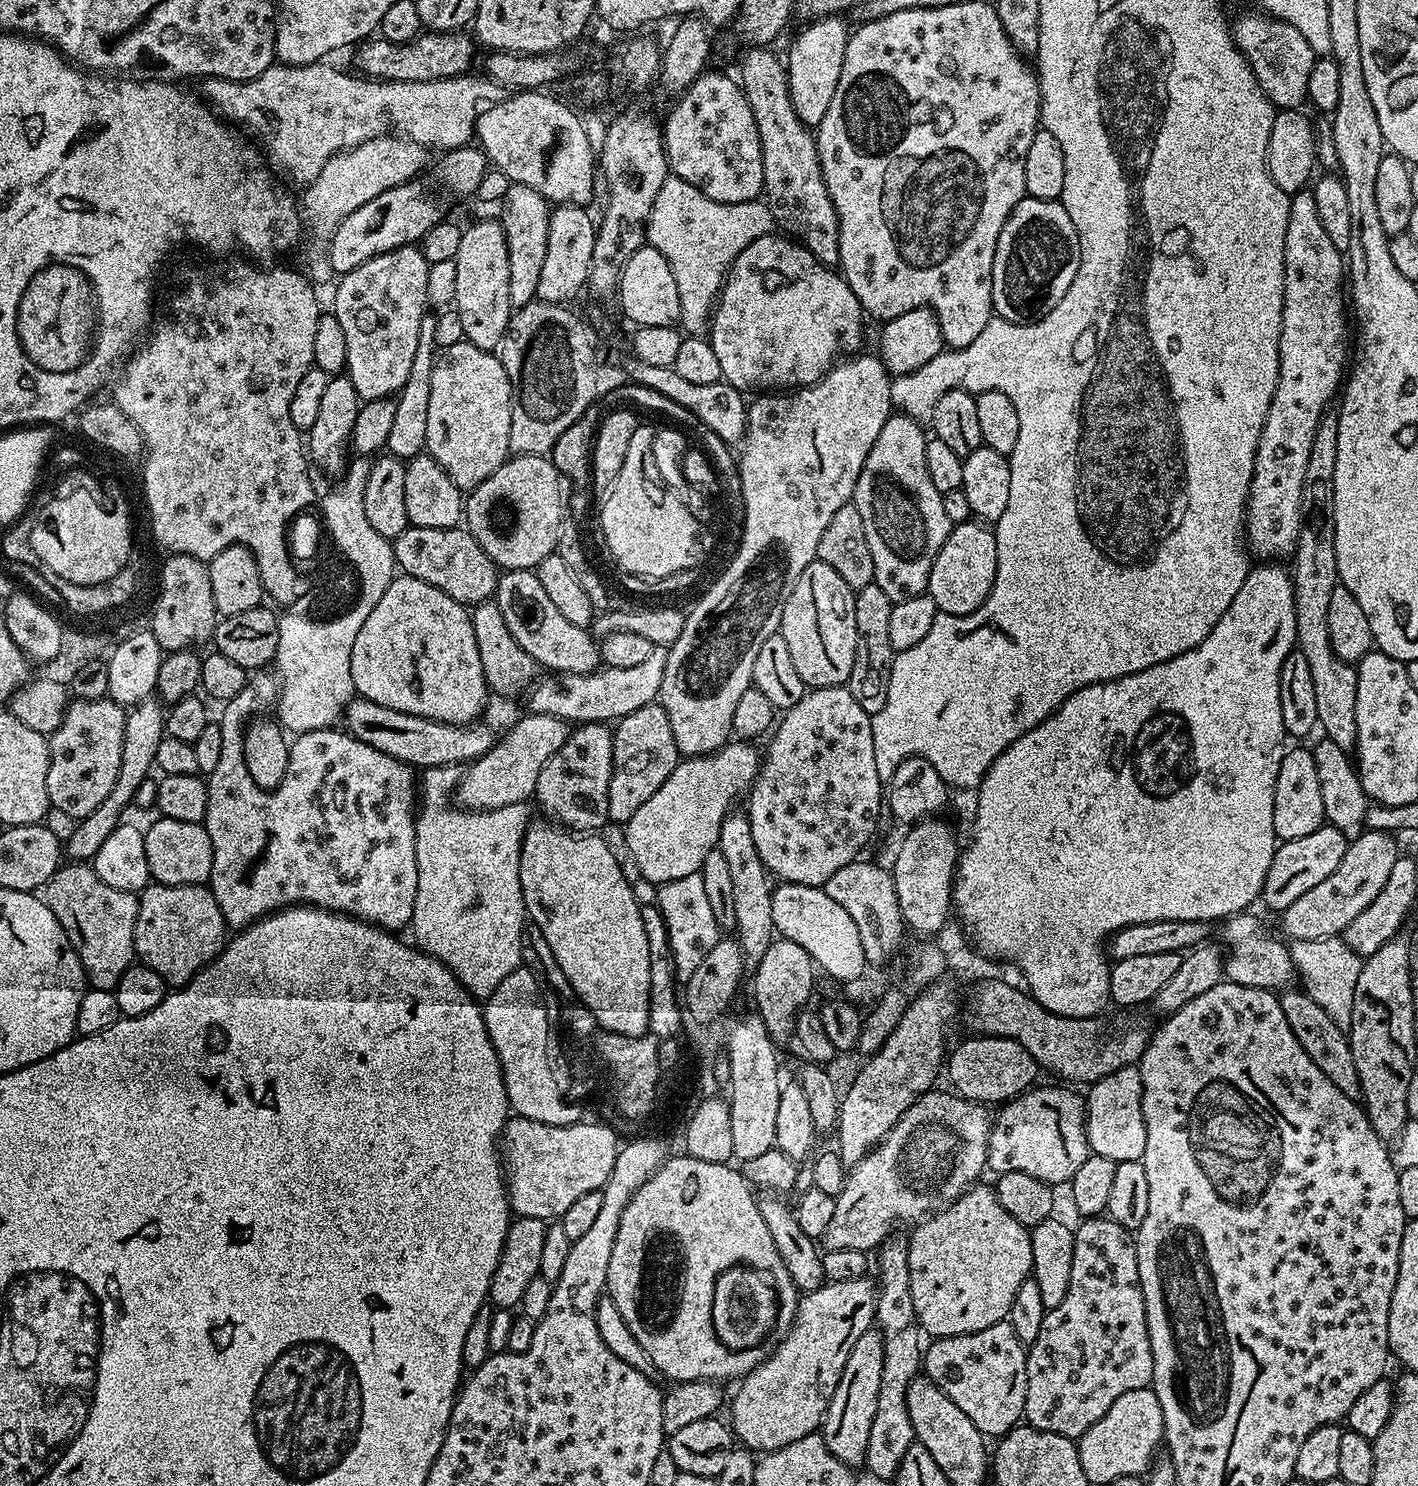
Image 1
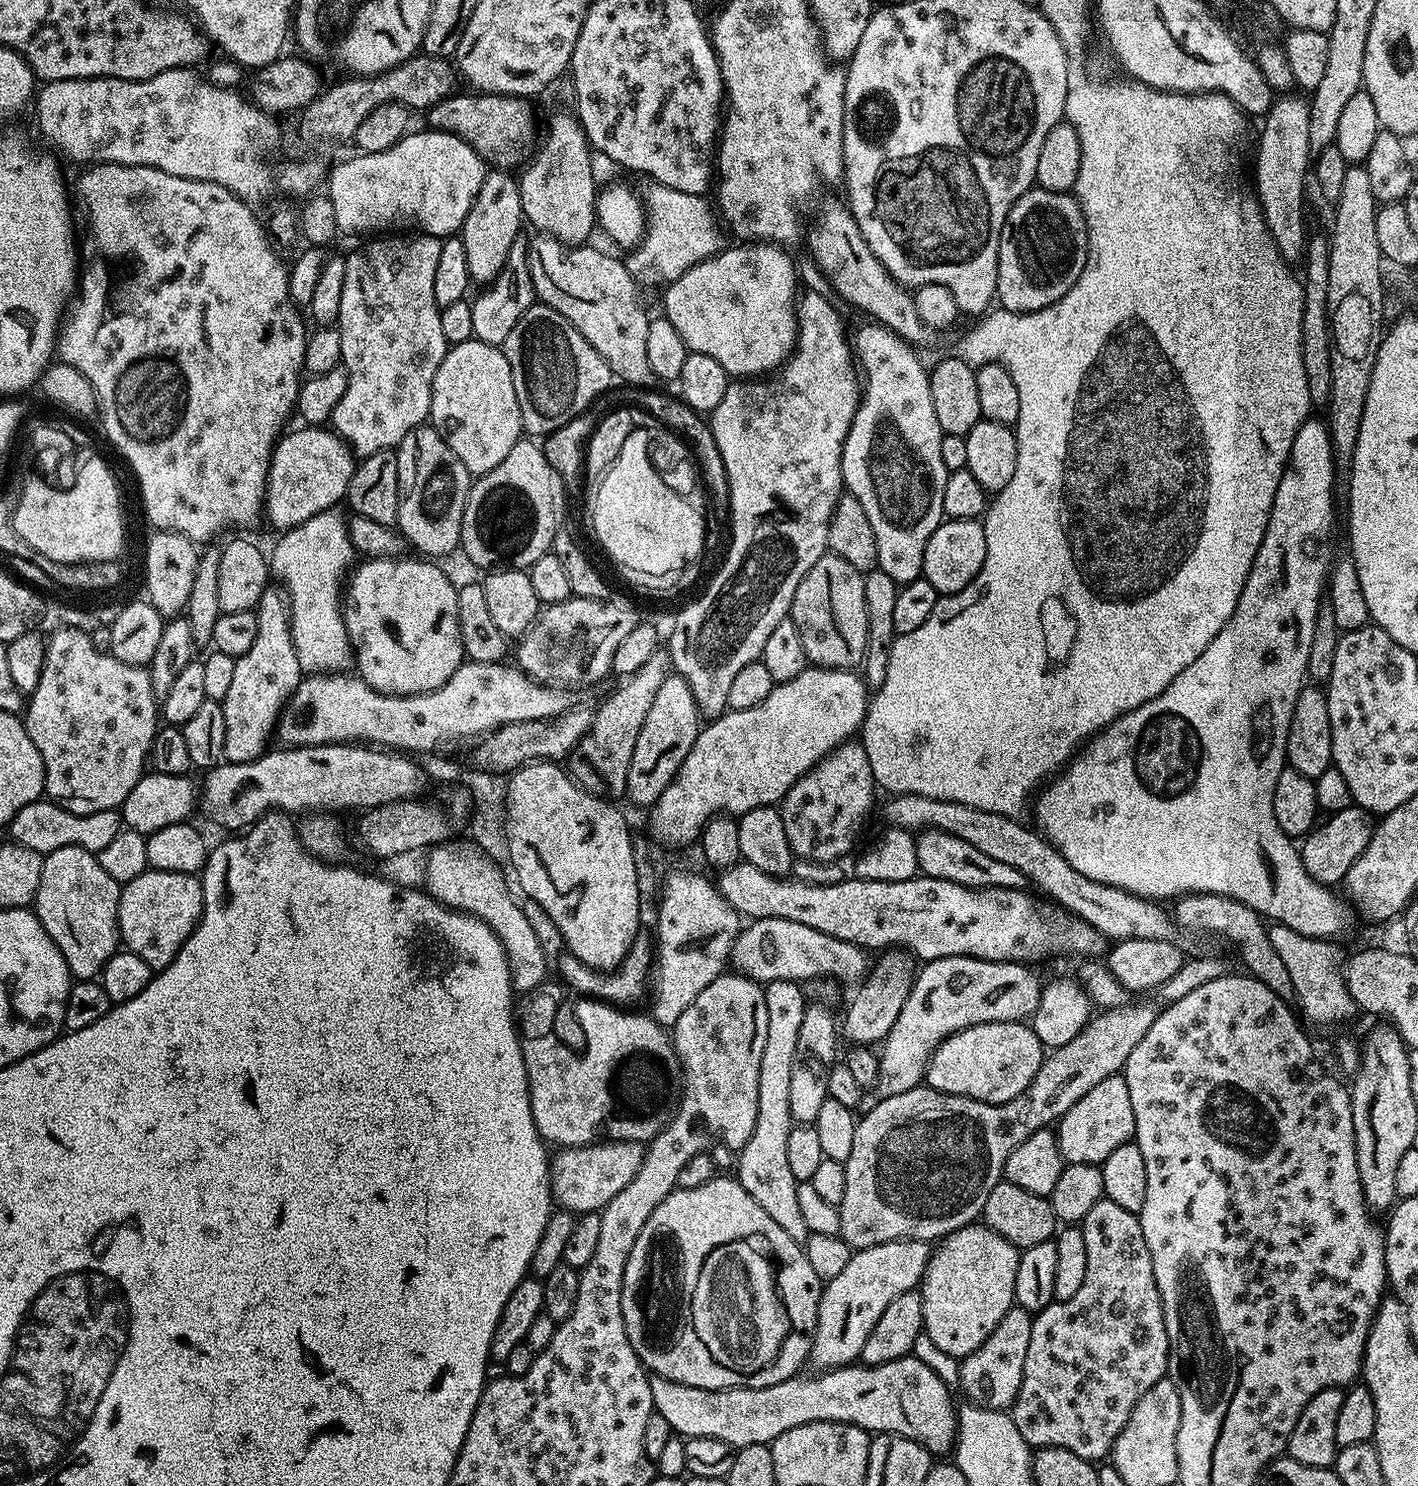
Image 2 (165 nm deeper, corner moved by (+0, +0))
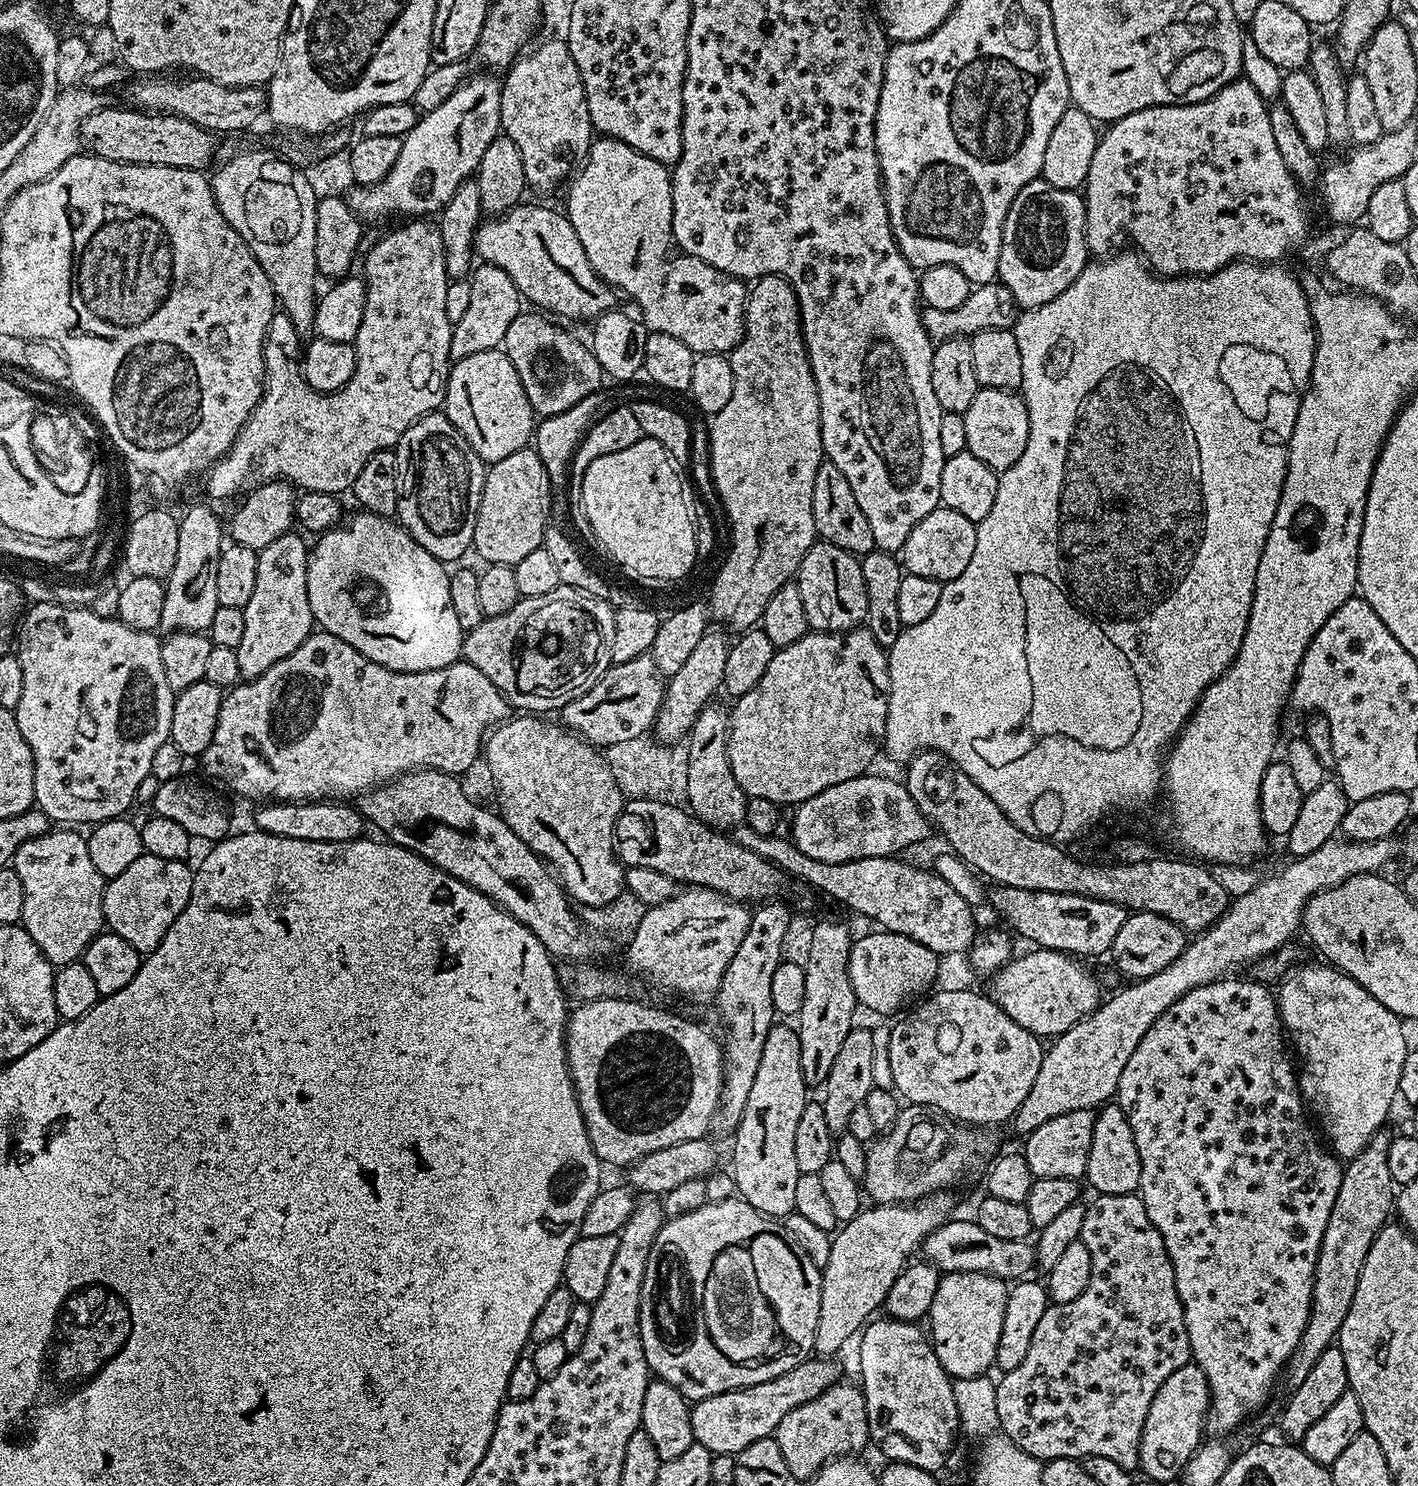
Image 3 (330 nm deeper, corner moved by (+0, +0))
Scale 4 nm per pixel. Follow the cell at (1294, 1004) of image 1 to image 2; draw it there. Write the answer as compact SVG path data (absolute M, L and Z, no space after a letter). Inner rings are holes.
M1191 892L1188 896L1181 896L1175 904L1176 909L1173 907L1170 915L1185 933L1197 932L1200 936L1221 936L1222 939L1229 940L1240 951L1240 960L1248 967L1245 968L1247 975L1270 986L1274 994L1285 998L1293 995L1290 973L1271 945L1268 928L1260 913L1229 896L1201 892Z

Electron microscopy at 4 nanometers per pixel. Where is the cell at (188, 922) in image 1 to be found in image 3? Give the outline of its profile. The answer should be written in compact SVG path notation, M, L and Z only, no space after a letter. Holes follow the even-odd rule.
M143 855L122 874L105 883L102 910L107 931L126 938L141 954L152 952L166 938L166 930L174 926L174 918L186 910L192 893L193 869L183 860L154 858Z

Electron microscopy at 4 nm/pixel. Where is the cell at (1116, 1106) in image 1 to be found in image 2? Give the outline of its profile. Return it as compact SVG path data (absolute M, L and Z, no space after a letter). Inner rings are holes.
M1122 1074L1102 1078L1098 1086L1086 1090L1086 1094L1060 1117L1055 1134L1065 1164L1103 1164L1118 1146L1129 1143L1136 1134L1134 1106L1130 1106L1126 1078Z

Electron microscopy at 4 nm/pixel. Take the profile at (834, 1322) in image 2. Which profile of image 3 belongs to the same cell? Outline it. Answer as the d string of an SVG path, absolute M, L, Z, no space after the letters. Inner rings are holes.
M949 1218L943 1224L939 1224L924 1239L922 1256L927 1263L936 1265L944 1274L977 1272L1005 1282L1019 1282L1031 1273L1028 1271L1036 1268L1036 1250L1028 1240L998 1238L995 1234L982 1230L982 1226L978 1226L972 1218Z

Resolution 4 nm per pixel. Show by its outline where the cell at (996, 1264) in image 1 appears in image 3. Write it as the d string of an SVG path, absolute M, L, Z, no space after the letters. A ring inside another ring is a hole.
M977 1272L941 1275L938 1294L934 1294L926 1320L932 1323L930 1339L934 1354L938 1354L938 1362L942 1362L953 1381L983 1376L993 1371L998 1338L1002 1338L1002 1318L1006 1318L1008 1289L1005 1281Z

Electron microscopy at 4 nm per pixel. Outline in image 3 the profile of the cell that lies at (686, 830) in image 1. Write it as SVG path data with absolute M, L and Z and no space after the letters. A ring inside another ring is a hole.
M867 627L854 628L850 632L813 632L809 631L798 642L785 648L776 649L770 658L770 666L766 666L766 674L762 674L758 686L754 690L735 697L733 708L730 708L730 731L728 733L728 756L730 769L738 780L738 785L751 798L766 798L770 802L785 805L798 805L814 798L814 794L822 794L830 786L838 786L838 782L846 782L855 776L863 776L869 771L876 751L881 751L886 730L886 710L888 709L888 691L890 690L890 674L888 673L888 653L870 634Z

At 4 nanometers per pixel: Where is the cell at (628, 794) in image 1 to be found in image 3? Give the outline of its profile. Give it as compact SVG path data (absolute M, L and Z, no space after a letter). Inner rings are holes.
M708 630L705 635L700 638L700 642L690 657L686 658L685 665L678 670L677 674L672 676L666 684L664 690L664 701L656 715L656 723L654 725L655 739L661 742L675 743L685 739L695 724L695 720L704 707L709 702L714 691L717 692L723 687L726 654L730 647L729 641L725 640L723 631L714 632Z

